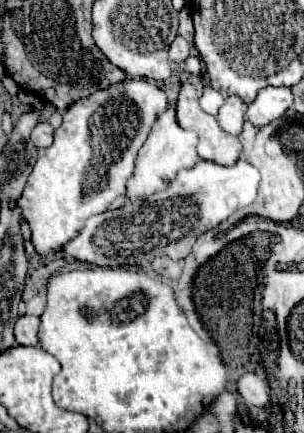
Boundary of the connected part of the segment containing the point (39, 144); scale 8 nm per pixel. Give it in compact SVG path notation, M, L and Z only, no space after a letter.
M41 121L35 125L35 129L31 133L31 141L35 143L37 149L47 149L47 145L51 145L51 141L53 141L53 131L55 129L51 127L51 123Z

